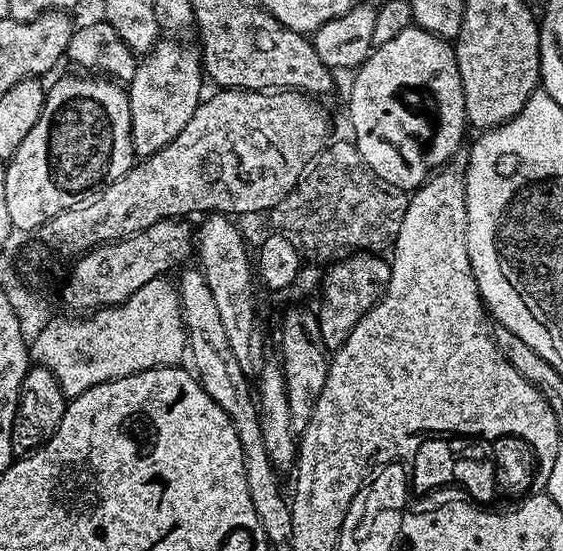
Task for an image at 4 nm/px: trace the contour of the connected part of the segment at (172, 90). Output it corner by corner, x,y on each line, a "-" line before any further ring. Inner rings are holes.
162,39
139,60
136,75
128,83
130,94
130,114
132,115
132,147
135,158
156,155
180,131
184,131
188,119
203,100
202,81
204,70
202,58
197,48
189,49
178,39

